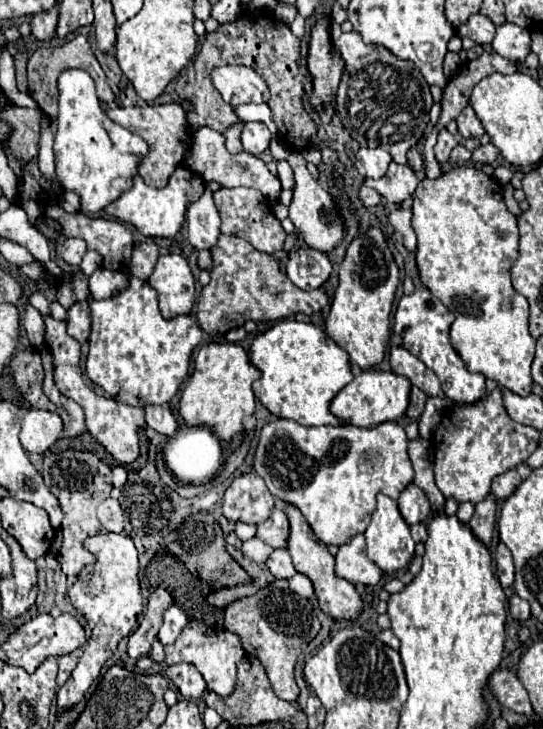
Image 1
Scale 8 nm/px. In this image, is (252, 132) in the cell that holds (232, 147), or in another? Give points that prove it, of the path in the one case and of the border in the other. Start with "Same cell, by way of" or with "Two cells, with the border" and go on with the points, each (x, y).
Two cells, with the border (243, 123), (240, 138), (241, 143), (243, 144), (244, 152)

